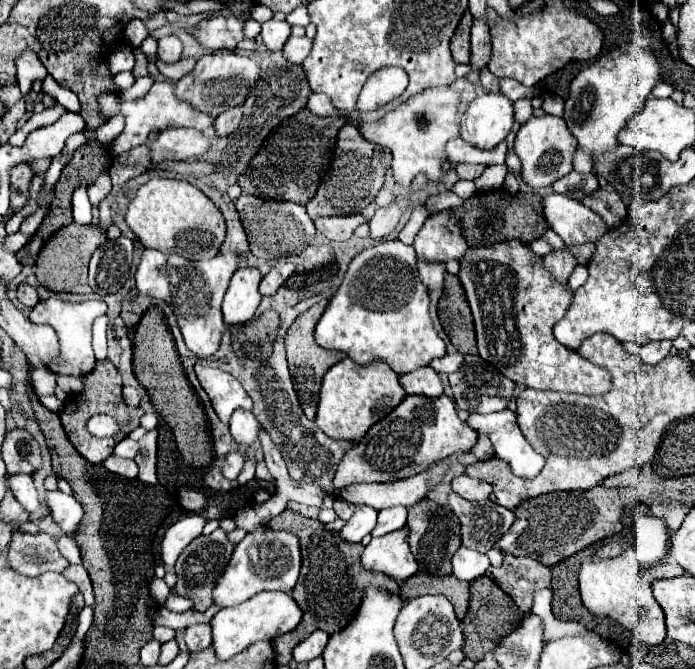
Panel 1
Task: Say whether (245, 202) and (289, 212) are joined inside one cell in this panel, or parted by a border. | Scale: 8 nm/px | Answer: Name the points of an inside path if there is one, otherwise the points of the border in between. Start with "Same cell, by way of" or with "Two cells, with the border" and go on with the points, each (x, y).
Same cell, by way of (281, 214)

